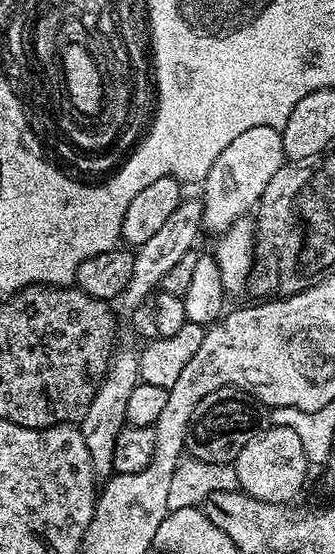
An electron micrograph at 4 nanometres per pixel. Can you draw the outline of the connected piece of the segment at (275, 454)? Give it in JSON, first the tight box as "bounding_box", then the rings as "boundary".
{"bounding_box":[236,426,311,504],"boundary":[[[266,426],[237,454],[236,486],[253,499],[264,503],[288,504],[301,491],[305,483],[305,470],[311,467],[305,458],[303,444],[294,428]]]}

